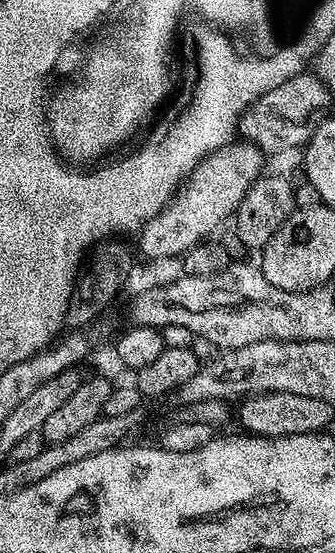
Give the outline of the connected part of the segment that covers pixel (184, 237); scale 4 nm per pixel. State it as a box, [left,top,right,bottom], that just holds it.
[137,139,264,258]

